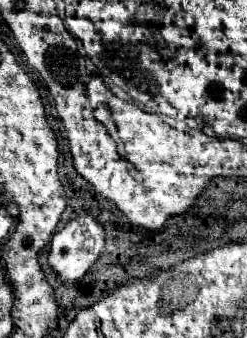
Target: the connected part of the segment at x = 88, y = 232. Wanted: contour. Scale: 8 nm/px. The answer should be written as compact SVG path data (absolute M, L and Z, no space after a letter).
M81 215L65 225L59 233L51 239L51 251L49 251L49 265L59 273L59 277L65 283L79 281L89 267L99 259L101 251L105 247L105 227L91 215Z

